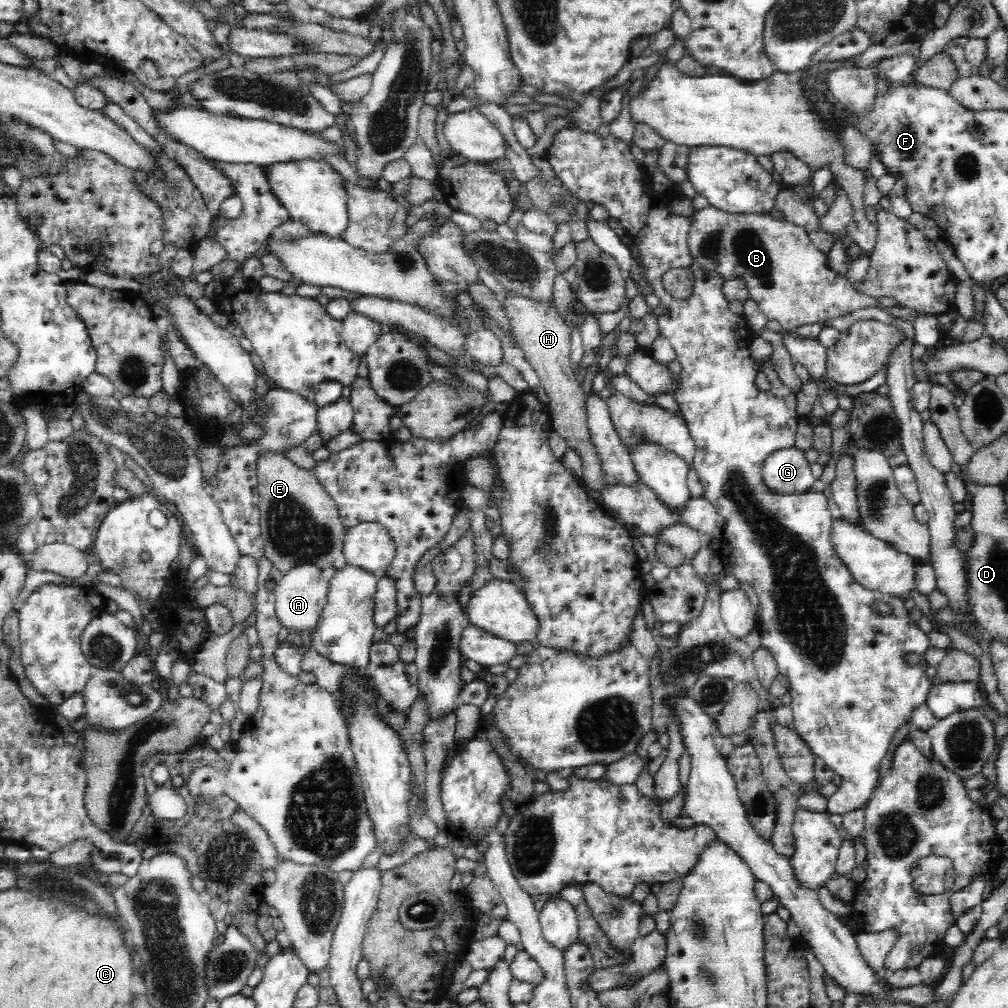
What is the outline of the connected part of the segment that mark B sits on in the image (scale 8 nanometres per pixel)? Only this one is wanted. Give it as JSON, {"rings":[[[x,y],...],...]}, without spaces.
{"rings":[[[712,205],[694,214],[690,220],[688,246],[693,263],[703,270],[715,271],[726,281],[742,279],[750,298],[758,302],[768,319],[779,322],[784,332],[814,323],[831,326],[826,324],[830,320],[877,304],[876,298],[866,298],[866,294],[858,292],[846,274],[838,274],[830,268],[828,255],[812,244],[807,229],[800,228],[800,225],[774,219],[768,213],[726,214]]]}

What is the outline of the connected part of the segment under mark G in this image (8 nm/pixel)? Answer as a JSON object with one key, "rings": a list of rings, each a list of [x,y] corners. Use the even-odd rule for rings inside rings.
{"rings":[[[783,448],[773,452],[764,462],[761,474],[763,483],[771,493],[779,496],[810,492],[815,478],[802,449]]]}

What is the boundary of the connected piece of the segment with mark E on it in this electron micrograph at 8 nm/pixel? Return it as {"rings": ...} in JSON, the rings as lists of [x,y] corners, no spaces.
{"rings":[[[262,450],[257,461],[257,483],[261,539],[264,542],[265,555],[274,567],[284,574],[290,568],[302,564],[315,564],[317,567],[329,570],[336,562],[341,562],[343,539],[347,529],[340,520],[338,505],[320,485],[312,471],[302,469],[302,466],[291,462],[280,452]]]}

